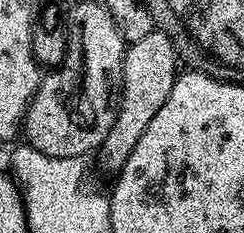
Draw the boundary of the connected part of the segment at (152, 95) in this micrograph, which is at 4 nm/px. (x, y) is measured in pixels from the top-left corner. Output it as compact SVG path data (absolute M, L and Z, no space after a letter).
M155 30L127 47L122 63L120 99L116 104L112 130L108 130L108 136L96 149L98 164L104 171L116 174L124 162L128 162L128 154L132 154L136 142L140 142L140 134L148 130L148 122L156 118L160 106L164 106L168 94L172 94L174 80L179 74L180 61L168 34Z

